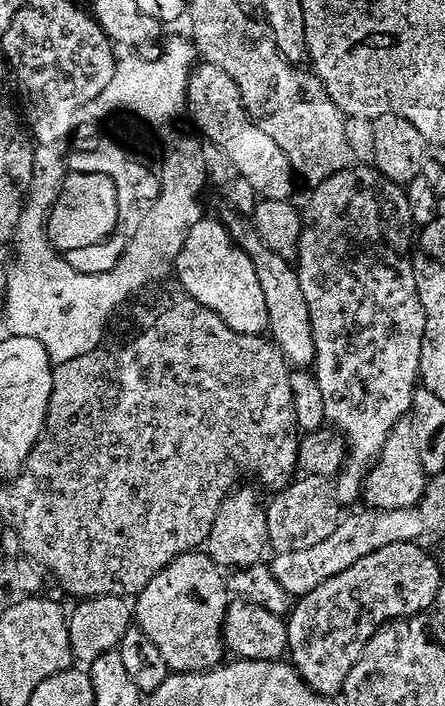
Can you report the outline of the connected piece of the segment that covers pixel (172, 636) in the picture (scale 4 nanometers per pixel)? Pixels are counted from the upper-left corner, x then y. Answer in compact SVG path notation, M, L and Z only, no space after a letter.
M207 551L184 552L171 560L134 600L134 624L150 638L158 648L165 666L170 670L207 670L215 668L225 659L226 647L223 636L224 615L230 601L230 593L220 577L221 569L208 556Z

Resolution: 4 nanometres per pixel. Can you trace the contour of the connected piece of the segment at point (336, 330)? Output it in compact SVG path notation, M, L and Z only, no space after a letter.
M353 166L335 172L321 184L311 189L312 197L308 200L308 209L303 209L302 215L306 221L300 235L300 248L294 257L294 267L298 274L298 282L302 286L302 295L306 298L306 307L310 309L310 326L314 334L316 358L314 375L318 382L318 390L322 390L322 406L324 419L335 431L339 432L347 442L347 455L356 462L369 465L372 459L379 455L388 432L396 421L401 419L411 409L412 396L418 387L420 374L420 351L422 350L422 334L424 333L424 311L416 293L416 279L412 269L414 255L414 221L412 219L413 205L407 191L401 185L395 184L386 174L382 174L375 166Z

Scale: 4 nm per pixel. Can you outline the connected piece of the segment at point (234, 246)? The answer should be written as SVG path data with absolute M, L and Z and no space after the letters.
M202 218L192 228L174 265L174 276L180 279L191 299L202 302L214 314L223 318L224 324L242 334L260 334L267 329L266 298L258 286L258 274L244 249L234 239L231 231L216 220Z

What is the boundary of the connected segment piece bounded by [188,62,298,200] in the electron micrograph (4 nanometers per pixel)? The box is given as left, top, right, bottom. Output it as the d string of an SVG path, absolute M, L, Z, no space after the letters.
M205 62L197 63L188 77L188 98L191 115L196 115L201 130L232 159L229 160L231 167L250 178L250 184L261 197L287 200L293 195L298 176L291 157L252 119L234 78L230 78L226 70L218 70L218 66Z

